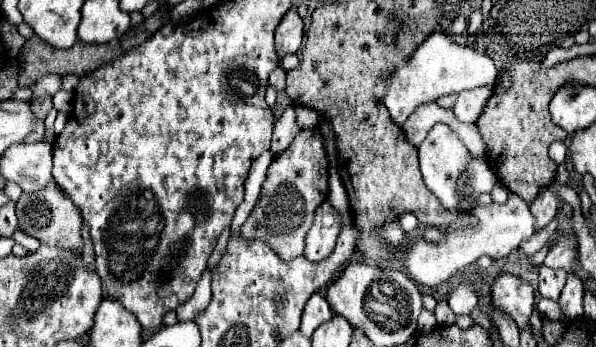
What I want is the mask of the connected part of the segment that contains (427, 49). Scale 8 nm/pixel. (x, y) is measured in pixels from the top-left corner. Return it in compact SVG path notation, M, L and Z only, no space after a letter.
M444 32L430 34L424 44L418 46L418 50L412 54L406 66L396 68L390 78L390 92L386 94L386 102L390 100L390 116L392 120L402 126L406 118L424 102L438 100L440 96L452 94L452 92L462 92L468 88L478 88L478 86L494 86L498 68L492 58L488 58L482 52L476 52L474 48L460 46L452 42Z

